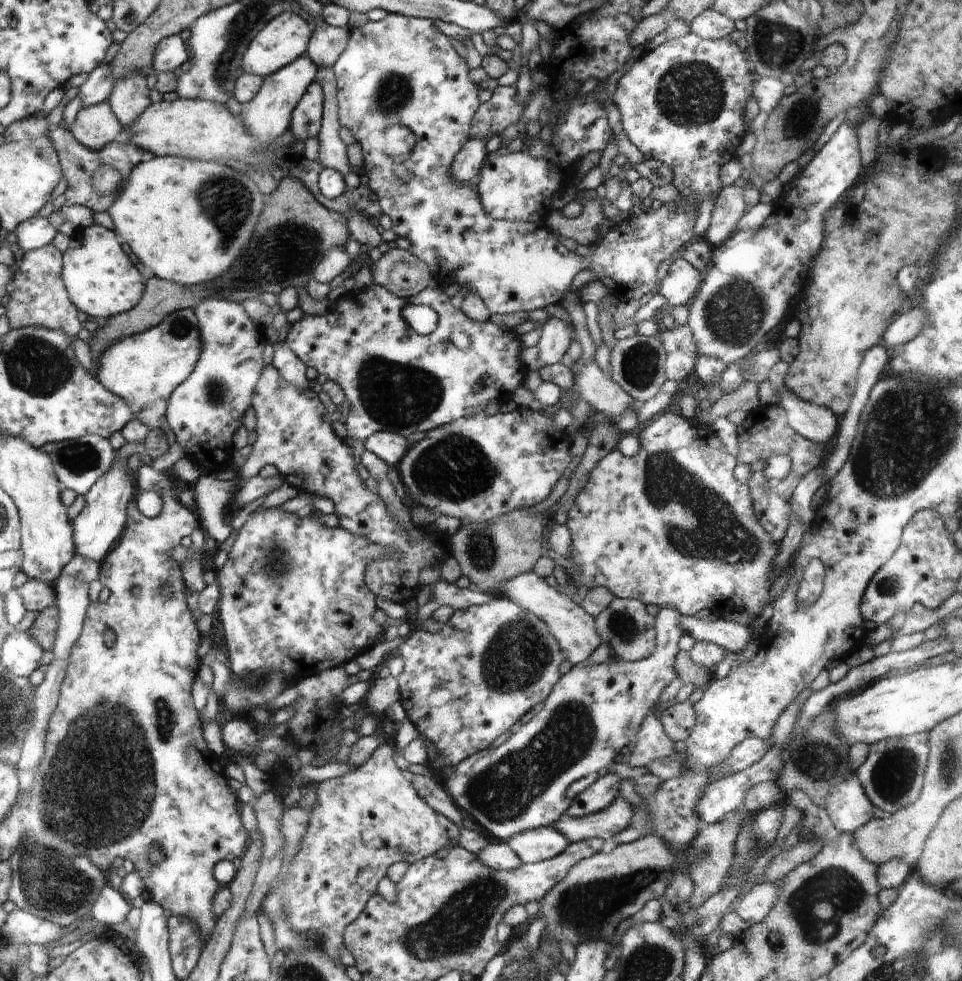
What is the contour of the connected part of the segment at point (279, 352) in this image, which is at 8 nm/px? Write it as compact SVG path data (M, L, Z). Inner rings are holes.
M286 342L274 345L273 361L271 362L284 380L300 390L306 390L306 386L311 387L312 383L306 378L306 366L300 360Z

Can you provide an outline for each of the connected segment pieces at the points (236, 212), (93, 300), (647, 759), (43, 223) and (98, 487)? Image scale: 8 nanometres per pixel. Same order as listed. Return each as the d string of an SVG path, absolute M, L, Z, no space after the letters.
M153 156L147 161L138 163L138 166L132 169L128 178L121 184L120 189L122 190L120 190L118 198L116 198L107 210L108 214L111 215L111 218L114 220L114 230L116 230L116 232L120 234L120 238L123 238L124 242L130 246L132 252L138 257L138 260L152 269L154 277L166 279L185 287L202 285L204 282L212 281L214 278L218 278L220 274L224 274L228 268L234 266L234 262L238 260L238 254L242 254L242 250L244 250L246 244L248 244L246 240L252 238L258 218L260 218L265 204L262 193L246 174L239 173L231 167L227 167L225 164L218 163L217 161L192 160L173 156Z
M97 224L77 227L71 236L68 249L63 253L62 282L77 310L95 318L115 317L134 309L143 298L144 282L140 272L124 254L116 234Z
M657 712L650 713L644 718L644 722L633 740L635 745L630 747L631 757L628 764L631 768L647 767L654 760L674 762L674 754L677 752L674 742L664 732L658 715Z
M37 215L24 221L15 230L17 244L23 252L38 250L50 244L57 232L59 231L50 224L48 218Z
M116 457L110 466L110 470L96 484L86 492L84 496L84 506L82 512L73 520L75 525L75 545L78 556L95 560L104 561L108 553L114 549L114 544L120 538L122 528L127 526L126 506L134 496L134 484L130 480L130 474L125 464L120 464Z

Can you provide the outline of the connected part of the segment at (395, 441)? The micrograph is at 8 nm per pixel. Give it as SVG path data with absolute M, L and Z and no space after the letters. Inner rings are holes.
M390 431L371 434L364 442L365 450L373 452L389 465L398 464L412 444L405 436Z

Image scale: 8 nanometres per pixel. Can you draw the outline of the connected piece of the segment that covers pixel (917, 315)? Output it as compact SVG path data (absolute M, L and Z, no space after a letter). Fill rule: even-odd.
M918 308L908 310L908 312L896 316L896 318L892 320L892 324L890 324L890 326L886 328L886 332L884 332L884 342L886 342L886 346L896 348L896 346L906 344L908 340L912 340L912 338L914 338L916 334L920 334L920 330L924 328L924 324L926 324L924 318L926 318L926 314L924 314L922 310L918 310Z

